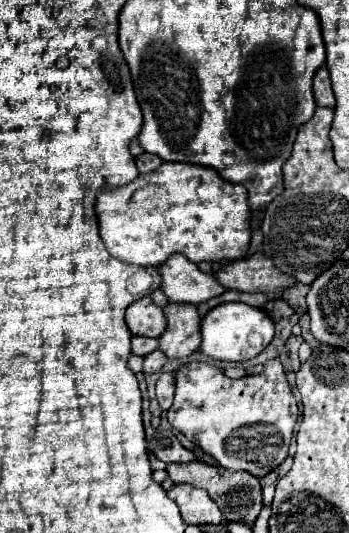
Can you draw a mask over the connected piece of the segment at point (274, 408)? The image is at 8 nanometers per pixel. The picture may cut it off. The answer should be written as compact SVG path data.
M278 358L268 360L264 364L262 374L244 376L238 380L224 376L220 368L214 368L210 364L190 362L174 370L174 382L176 382L176 394L172 408L166 412L168 422L172 424L172 428L182 432L196 446L200 446L206 454L210 454L220 466L224 466L226 470L244 470L250 472L252 476L262 478L286 460L292 430L298 420L298 404L286 380L282 362Z

